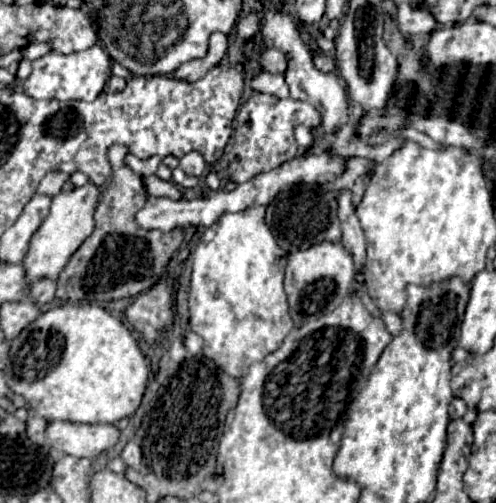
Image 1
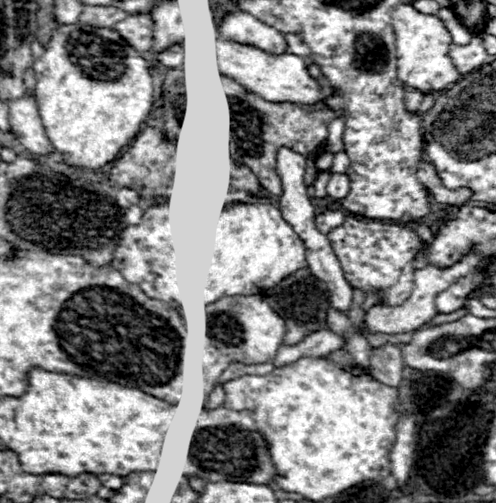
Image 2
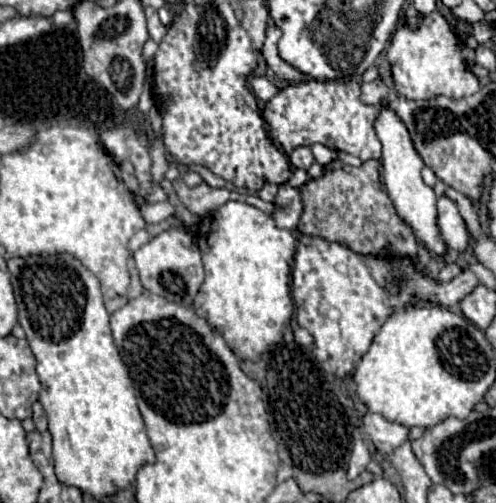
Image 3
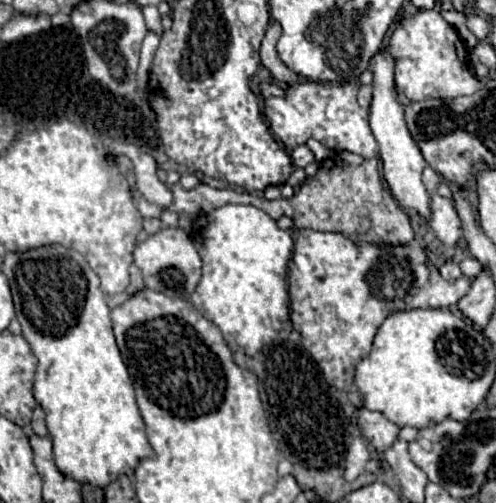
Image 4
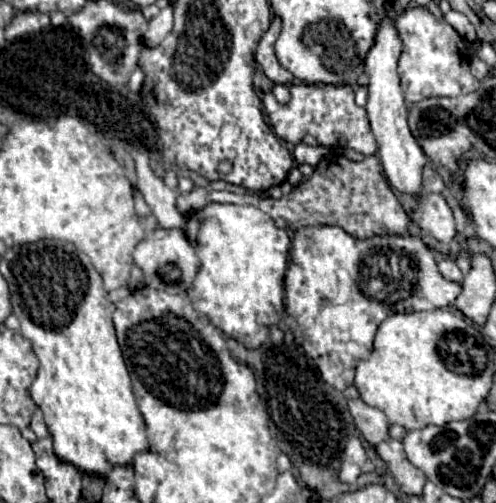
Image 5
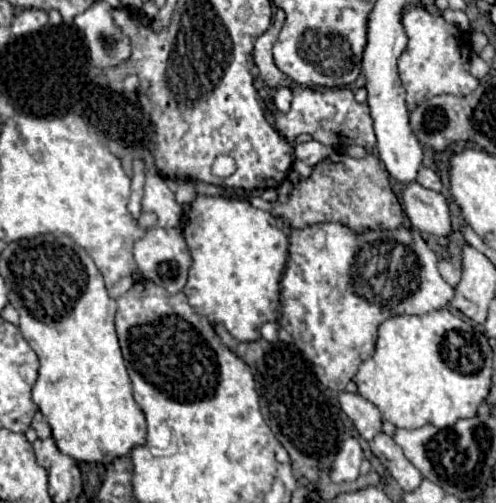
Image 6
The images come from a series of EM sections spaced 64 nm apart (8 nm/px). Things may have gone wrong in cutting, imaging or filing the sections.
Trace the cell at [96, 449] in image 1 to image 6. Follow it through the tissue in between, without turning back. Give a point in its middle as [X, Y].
[367, 418]

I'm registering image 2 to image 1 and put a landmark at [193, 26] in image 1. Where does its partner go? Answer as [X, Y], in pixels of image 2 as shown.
[474, 167]

